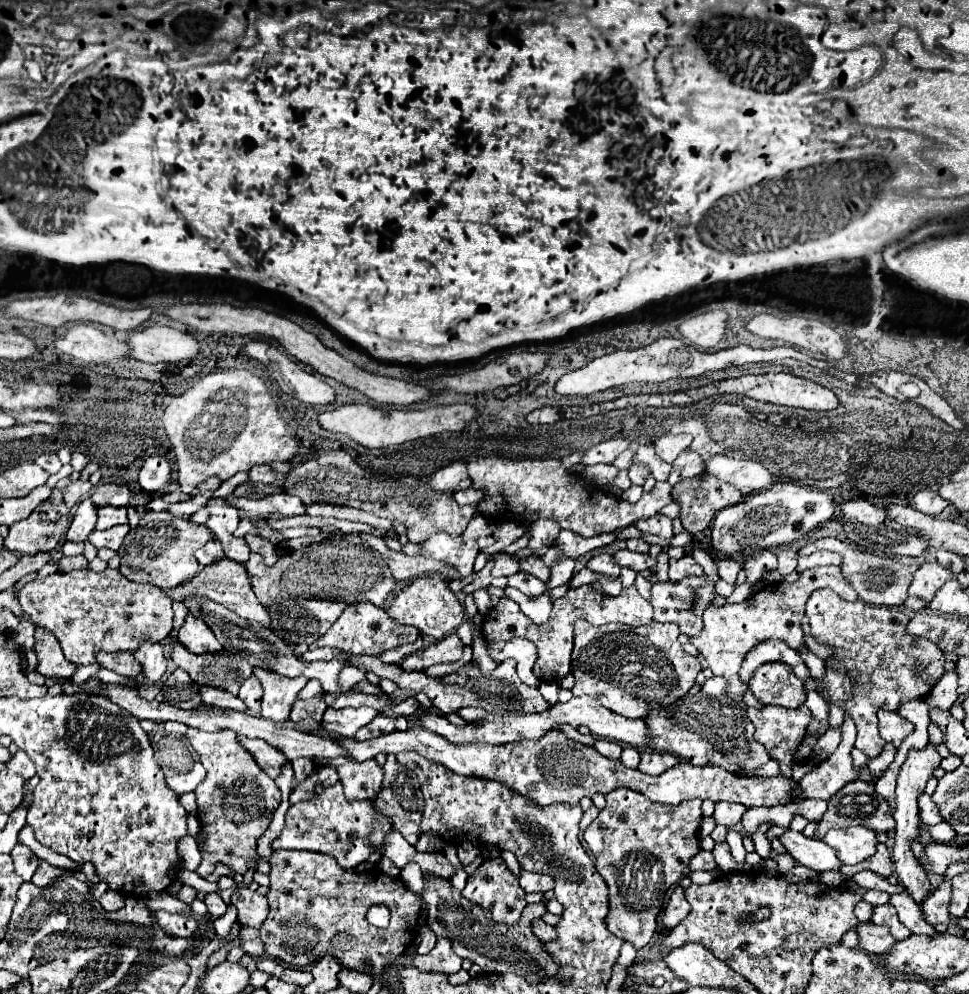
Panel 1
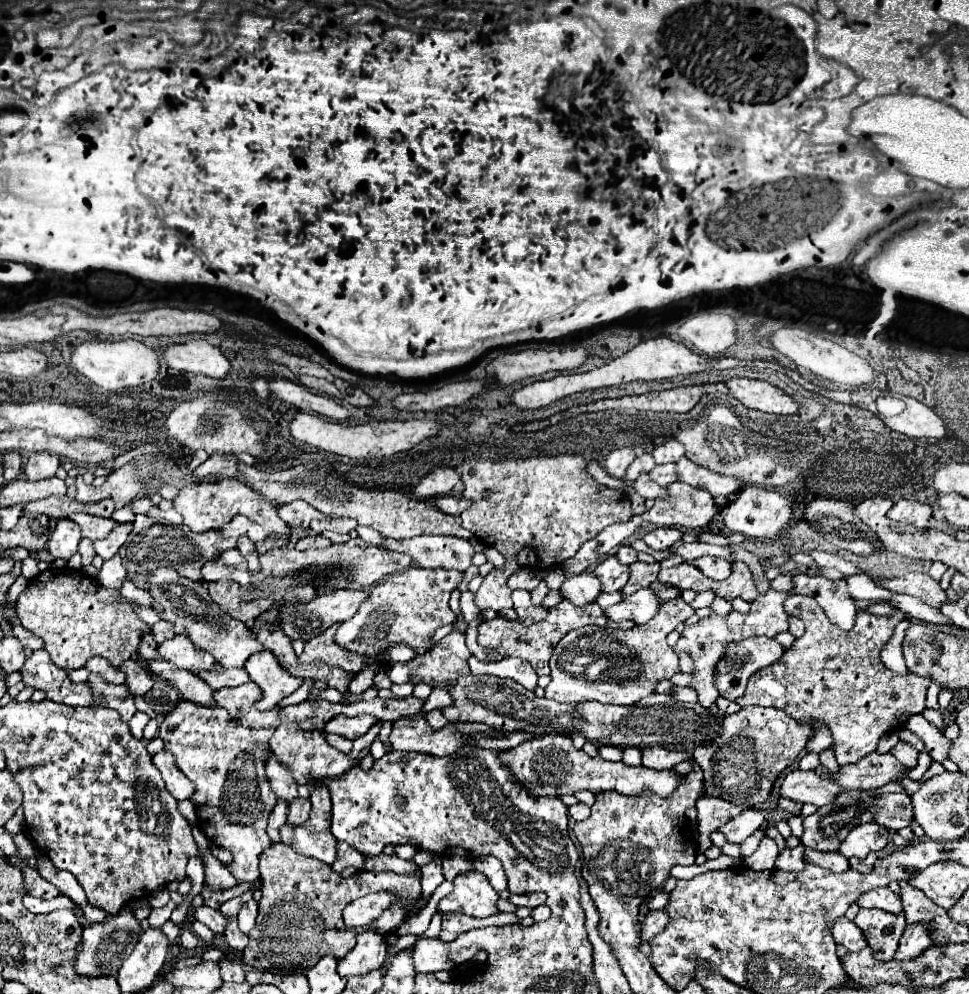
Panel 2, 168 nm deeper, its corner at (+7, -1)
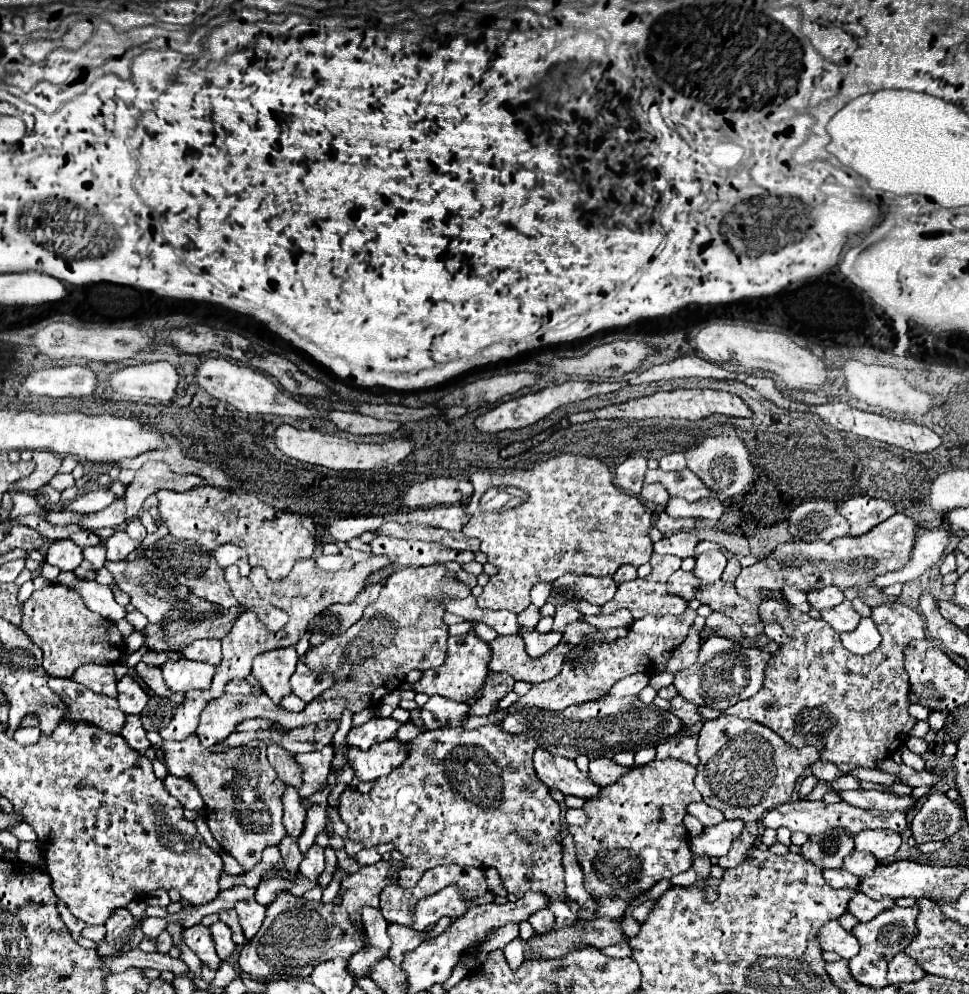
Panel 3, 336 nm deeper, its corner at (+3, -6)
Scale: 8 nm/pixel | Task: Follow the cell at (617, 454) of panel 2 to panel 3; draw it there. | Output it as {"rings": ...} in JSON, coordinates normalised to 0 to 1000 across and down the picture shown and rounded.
{"rings":[[[652,459],[646,465],[642,465],[634,475],[634,485],[638,491],[642,491],[648,497],[660,497],[660,491],[665,487],[665,475],[667,475],[667,461]]]}

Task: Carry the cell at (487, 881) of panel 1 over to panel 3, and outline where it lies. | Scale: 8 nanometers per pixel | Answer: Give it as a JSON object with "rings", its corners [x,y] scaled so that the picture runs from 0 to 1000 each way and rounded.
{"rings":[[[458,893],[452,899],[436,903],[425,913],[427,926],[423,934],[427,938],[438,938],[444,930],[450,930],[456,922],[464,922],[464,924],[477,922],[477,918],[483,915],[483,905],[477,905],[471,895],[473,893]]]}

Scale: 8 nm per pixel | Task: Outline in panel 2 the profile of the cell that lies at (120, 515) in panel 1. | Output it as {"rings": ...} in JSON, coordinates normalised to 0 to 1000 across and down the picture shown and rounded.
{"rings":[[[74,516],[72,522],[76,522],[83,528],[85,540],[91,540],[93,544],[107,542],[120,528],[116,520],[101,520],[101,518],[91,518],[91,516]]]}

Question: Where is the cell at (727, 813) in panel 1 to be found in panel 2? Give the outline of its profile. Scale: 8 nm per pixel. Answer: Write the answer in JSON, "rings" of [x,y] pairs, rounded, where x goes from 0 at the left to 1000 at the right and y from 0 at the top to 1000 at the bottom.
{"rings":[[[722,802],[718,806],[718,814],[720,814],[720,836],[722,837],[719,854],[721,858],[727,858],[735,851],[733,838],[737,838],[743,830],[751,828],[757,820],[764,820],[764,816],[768,812],[755,810],[747,804],[739,804],[739,802]]]}

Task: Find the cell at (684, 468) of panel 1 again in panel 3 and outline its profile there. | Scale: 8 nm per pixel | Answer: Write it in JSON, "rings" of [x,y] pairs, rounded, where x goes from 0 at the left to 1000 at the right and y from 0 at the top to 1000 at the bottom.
{"rings":[[[665,487],[660,499],[663,499],[665,505],[675,507],[675,509],[679,509],[679,511],[685,511],[687,505],[689,505],[687,491],[683,491],[683,487]]]}

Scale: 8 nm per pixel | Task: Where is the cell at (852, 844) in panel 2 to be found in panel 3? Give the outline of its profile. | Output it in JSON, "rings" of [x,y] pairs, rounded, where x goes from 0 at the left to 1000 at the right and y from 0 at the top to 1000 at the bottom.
{"rings":[[[888,837],[881,843],[881,851],[885,857],[898,857],[902,859],[908,867],[923,861],[923,857],[929,853],[931,843],[925,837]]]}

